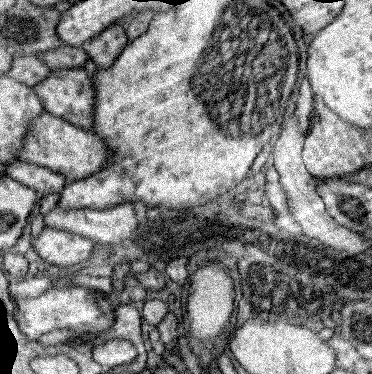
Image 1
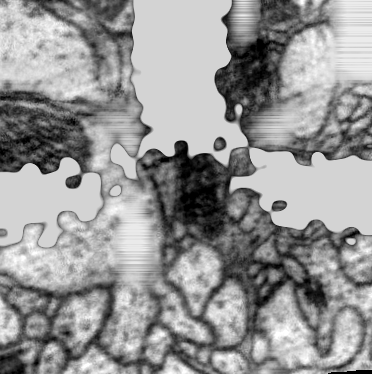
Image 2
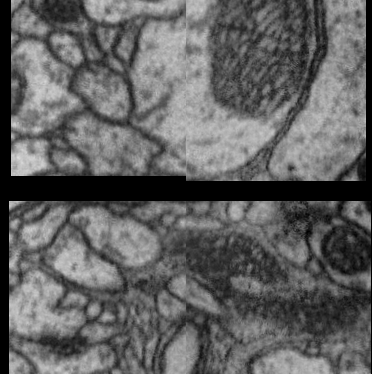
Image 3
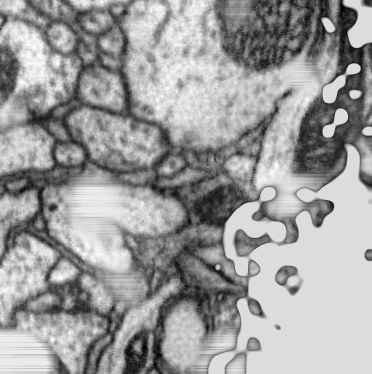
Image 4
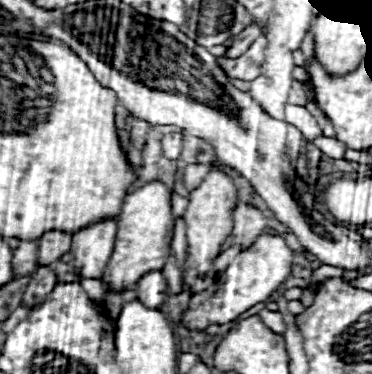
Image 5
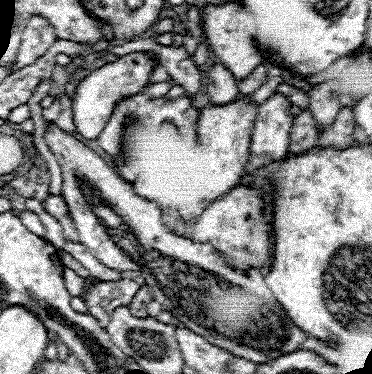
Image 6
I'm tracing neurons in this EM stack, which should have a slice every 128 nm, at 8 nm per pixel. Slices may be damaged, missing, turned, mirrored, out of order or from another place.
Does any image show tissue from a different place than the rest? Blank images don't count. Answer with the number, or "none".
none

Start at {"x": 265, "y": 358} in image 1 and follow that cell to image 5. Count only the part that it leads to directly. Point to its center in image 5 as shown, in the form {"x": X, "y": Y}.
{"x": 343, "y": 33}

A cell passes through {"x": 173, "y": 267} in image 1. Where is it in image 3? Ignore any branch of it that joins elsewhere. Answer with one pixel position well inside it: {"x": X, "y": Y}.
{"x": 184, "y": 287}

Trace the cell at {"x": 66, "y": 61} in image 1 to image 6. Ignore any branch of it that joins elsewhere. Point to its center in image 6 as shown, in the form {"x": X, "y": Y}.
{"x": 339, "y": 135}

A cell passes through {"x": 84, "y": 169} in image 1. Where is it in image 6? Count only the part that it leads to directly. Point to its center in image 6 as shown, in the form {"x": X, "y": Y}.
{"x": 224, "y": 133}

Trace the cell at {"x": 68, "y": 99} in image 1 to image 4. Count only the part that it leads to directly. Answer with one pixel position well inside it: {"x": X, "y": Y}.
{"x": 99, "y": 87}

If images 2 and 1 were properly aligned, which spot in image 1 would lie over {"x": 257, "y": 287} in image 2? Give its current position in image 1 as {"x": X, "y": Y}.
{"x": 99, "y": 283}

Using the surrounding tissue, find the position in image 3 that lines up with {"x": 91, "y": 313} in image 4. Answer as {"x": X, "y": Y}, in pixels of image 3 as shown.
{"x": 91, "y": 351}

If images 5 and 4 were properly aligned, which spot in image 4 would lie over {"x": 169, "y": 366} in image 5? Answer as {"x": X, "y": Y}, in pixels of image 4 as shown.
{"x": 7, "y": 175}

